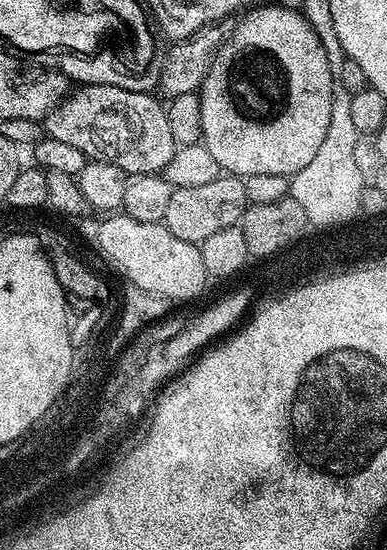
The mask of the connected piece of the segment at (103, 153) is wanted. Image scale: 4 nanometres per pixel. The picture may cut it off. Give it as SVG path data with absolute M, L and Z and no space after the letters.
M81 84L79 87L73 88L69 92L68 96L60 102L58 107L54 107L48 116L44 118L42 124L44 127L44 132L47 136L58 139L62 143L67 143L67 145L78 147L78 151L82 151L86 156L94 161L109 161L114 163L118 167L122 167L122 171L126 171L129 175L134 173L160 173L163 170L164 165L167 161L171 159L172 156L177 151L177 145L170 137L170 128L167 123L167 115L165 113L165 106L163 104L156 102L152 98L153 94L151 92L139 93L138 91L126 91L122 87L114 87L113 85L85 85Z

